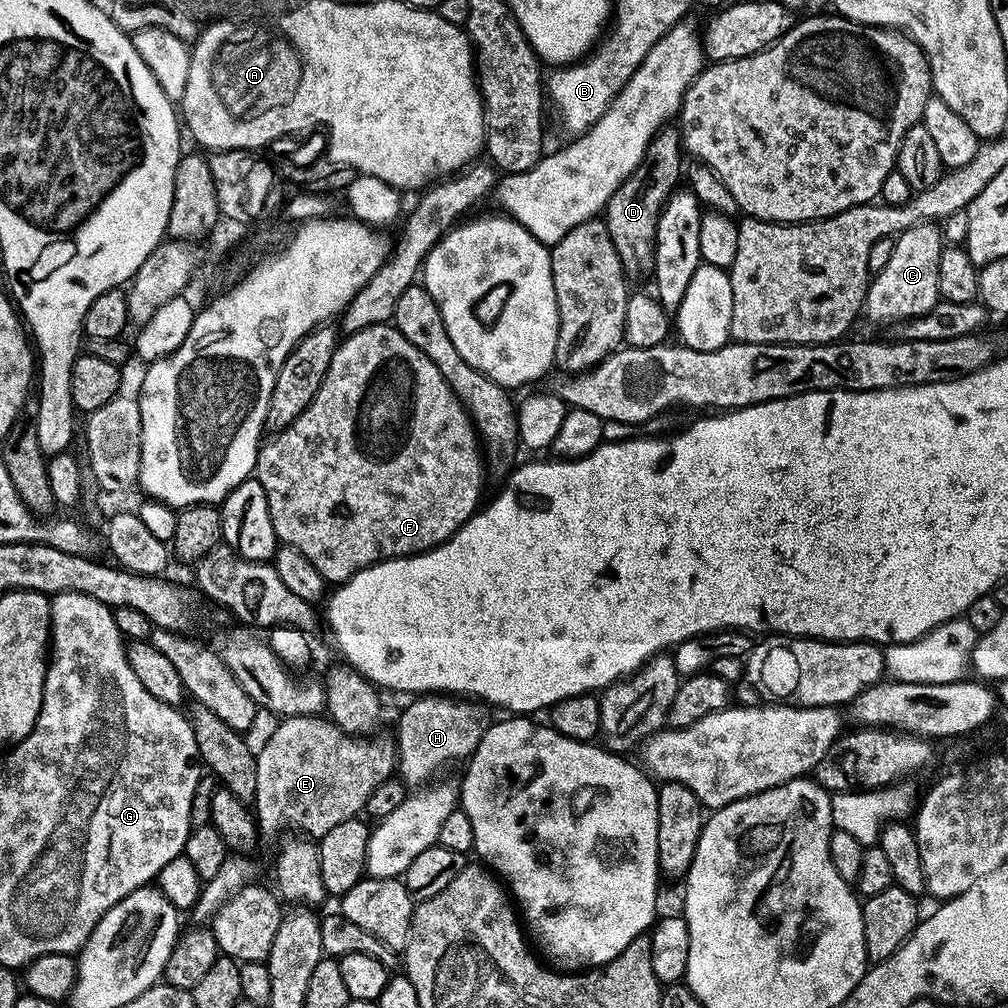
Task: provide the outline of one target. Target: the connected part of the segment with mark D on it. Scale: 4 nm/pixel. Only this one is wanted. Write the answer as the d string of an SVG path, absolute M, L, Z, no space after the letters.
M661 130L648 144L644 160L636 167L631 176L627 176L614 190L610 202L603 210L602 219L614 242L614 249L623 264L627 277L638 274L649 275L654 269L655 228L658 226L660 212L669 196L677 189L682 180L682 140L669 130Z

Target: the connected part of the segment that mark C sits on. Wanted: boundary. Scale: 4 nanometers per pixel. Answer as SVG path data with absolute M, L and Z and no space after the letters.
M921 221L897 233L894 242L885 268L871 277L868 295L864 297L862 316L872 324L895 325L915 316L924 316L941 299L940 262L944 249L941 229L931 221Z

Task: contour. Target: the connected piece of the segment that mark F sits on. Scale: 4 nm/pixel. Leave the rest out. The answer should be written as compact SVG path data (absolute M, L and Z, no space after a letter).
M391 323L375 324L364 330L358 330L357 332L345 335L337 343L336 353L330 362L330 370L326 370L326 378L322 378L322 386L318 386L318 394L314 394L310 406L306 406L306 410L302 410L302 414L298 414L298 418L294 418L292 424L289 424L286 428L279 429L273 436L276 436L273 440L265 439L263 441L260 453L256 456L254 478L260 483L262 490L266 490L266 502L270 506L270 522L274 522L276 539L280 544L289 544L298 550L302 550L302 554L306 554L306 558L310 558L310 562L319 570L320 577L329 585L339 586L344 581L349 580L355 572L360 572L363 568L368 568L371 564L378 563L379 560L393 560L395 556L414 556L417 552L426 552L430 548L437 548L439 544L446 542L453 536L481 507L482 499L480 500L480 491L484 488L486 461L482 455L480 438L476 435L476 427L472 425L472 420L468 417L468 412L464 409L464 403L456 397L454 390L446 382L446 378L442 378L442 374L438 371L438 366L434 366L434 362L430 362L430 358L426 358L426 354L422 354L422 350L418 350L418 346L414 346L414 342L407 340Z

